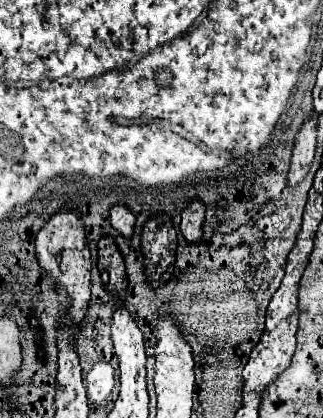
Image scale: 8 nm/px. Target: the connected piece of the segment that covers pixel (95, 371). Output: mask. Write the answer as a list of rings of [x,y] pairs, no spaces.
[[[98,362],[86,376],[86,392],[90,402],[104,402],[114,390],[114,368],[108,362]]]

